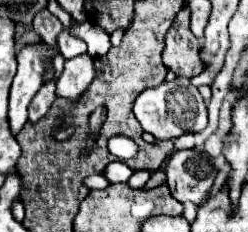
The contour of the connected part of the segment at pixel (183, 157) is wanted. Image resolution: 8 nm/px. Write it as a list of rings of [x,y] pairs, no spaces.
[[[194,149],[174,151],[166,167],[166,183],[174,199],[180,203],[190,201],[200,207],[214,185],[216,173],[214,159],[208,153],[198,153]]]

